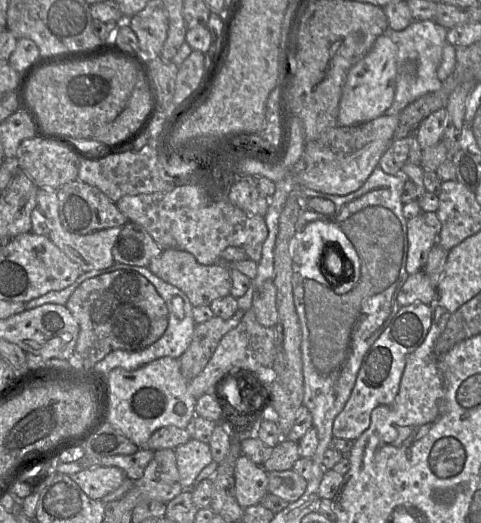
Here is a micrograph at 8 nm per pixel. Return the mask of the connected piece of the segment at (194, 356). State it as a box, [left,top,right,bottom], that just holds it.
[178,310,245,380]

